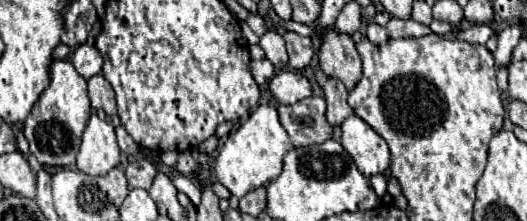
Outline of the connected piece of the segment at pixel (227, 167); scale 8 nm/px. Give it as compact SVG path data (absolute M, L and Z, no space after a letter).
M260 104L250 118L224 142L222 150L216 156L214 172L216 178L232 192L232 196L242 198L246 192L266 186L282 172L282 158L292 148L288 132L278 120L278 112L272 104Z

